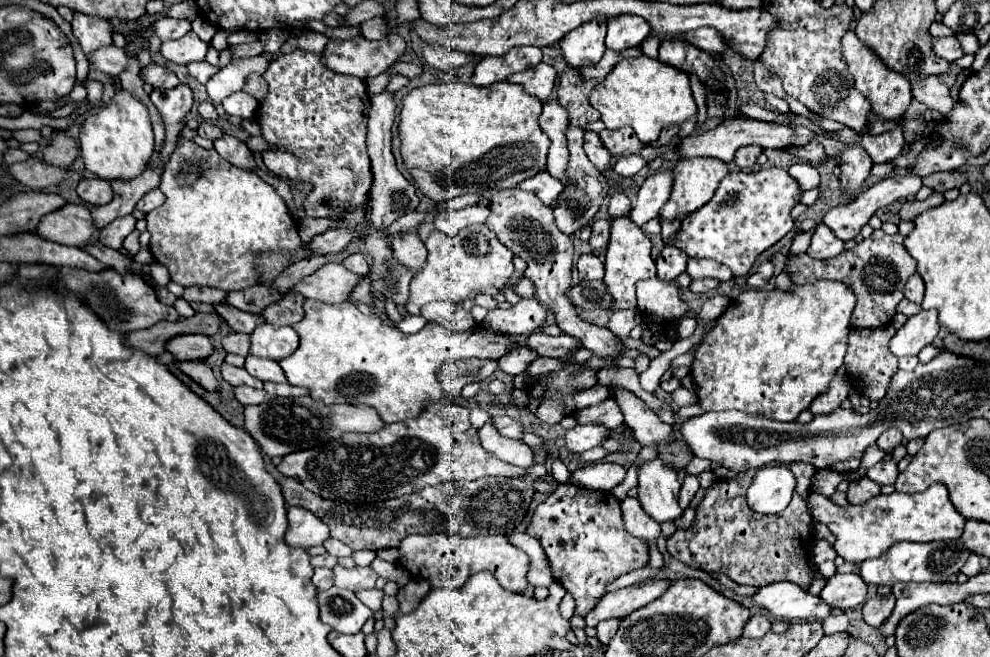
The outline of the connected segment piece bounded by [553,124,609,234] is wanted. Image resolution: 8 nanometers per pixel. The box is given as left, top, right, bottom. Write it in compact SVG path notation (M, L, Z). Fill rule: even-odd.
M567 124L565 136L567 136L569 152L571 152L571 188L567 188L567 192L563 192L559 196L559 208L555 208L553 214L555 214L557 228L565 234L573 234L573 232L579 232L583 226L587 226L593 220L595 212L599 210L599 204L607 196L609 184L603 178L603 174L599 170L595 170L595 166L589 162L589 158L583 152L583 128Z

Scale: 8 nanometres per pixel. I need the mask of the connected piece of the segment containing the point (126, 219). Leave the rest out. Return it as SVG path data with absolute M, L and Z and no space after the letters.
M131 214L123 216L123 218L117 218L101 230L99 242L113 248L113 250L121 250L125 236L131 234L133 230L135 230L135 218Z

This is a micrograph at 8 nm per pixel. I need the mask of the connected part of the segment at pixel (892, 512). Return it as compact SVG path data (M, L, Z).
M931 484L919 494L893 492L889 496L877 494L875 498L857 506L835 506L828 497L809 492L807 508L813 518L823 522L835 534L835 552L845 562L863 562L877 558L895 542L933 542L933 540L957 540L963 534L965 518L955 510L943 484Z

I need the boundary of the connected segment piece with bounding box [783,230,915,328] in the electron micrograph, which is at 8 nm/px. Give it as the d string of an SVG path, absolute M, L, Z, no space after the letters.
M875 230L869 238L859 242L853 250L845 250L835 258L817 260L807 254L789 254L783 272L789 274L793 284L815 284L819 280L837 280L853 288L857 294L857 306L853 310L853 328L879 328L891 322L897 312L897 304L903 300L903 286L909 276L915 274L915 260L903 248L901 234L885 234Z

